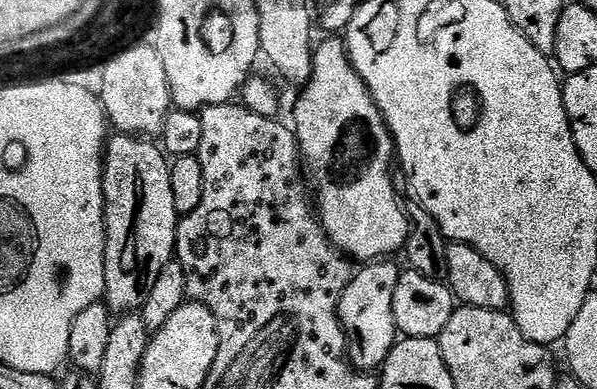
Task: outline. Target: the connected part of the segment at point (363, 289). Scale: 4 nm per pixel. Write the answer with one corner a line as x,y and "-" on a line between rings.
370,261
363,271
355,270
354,279
338,299
340,325
348,336
348,362
358,371
377,372
400,338
396,317
392,317
392,296
400,267
390,262
394,261

